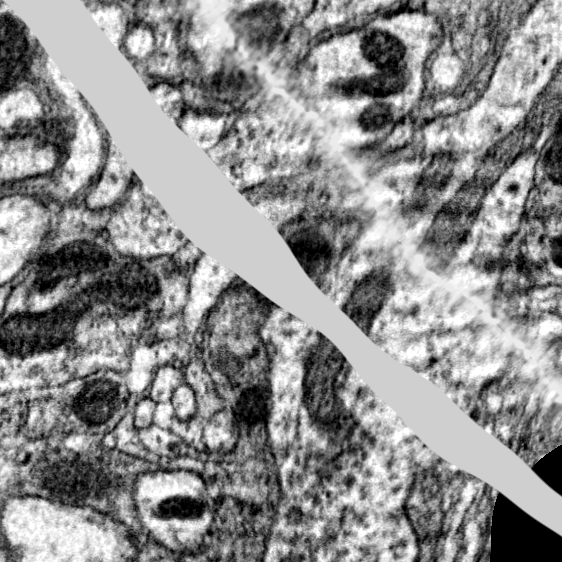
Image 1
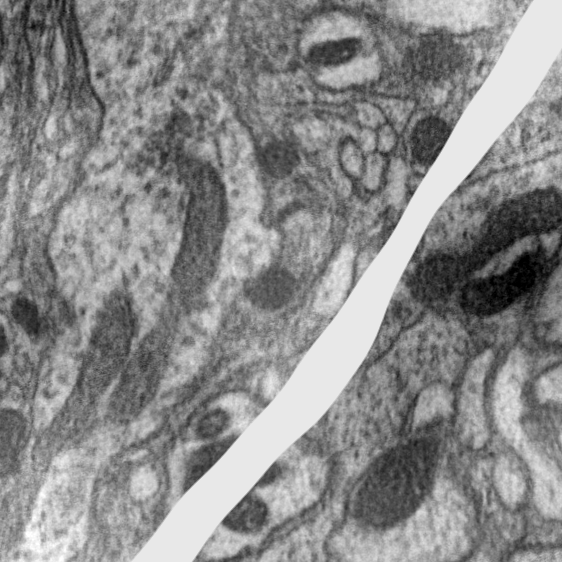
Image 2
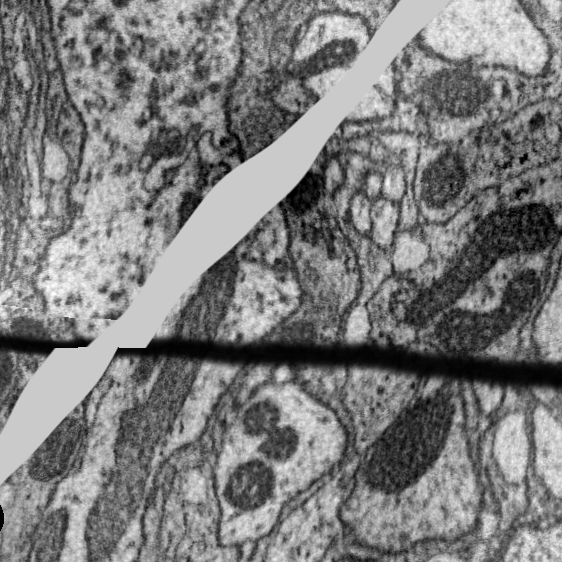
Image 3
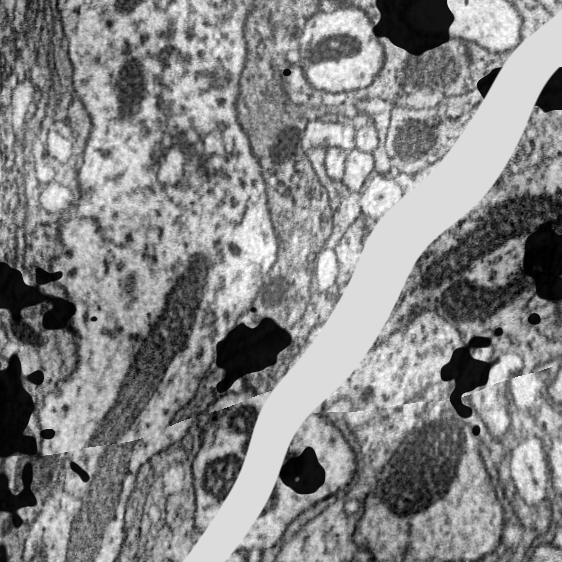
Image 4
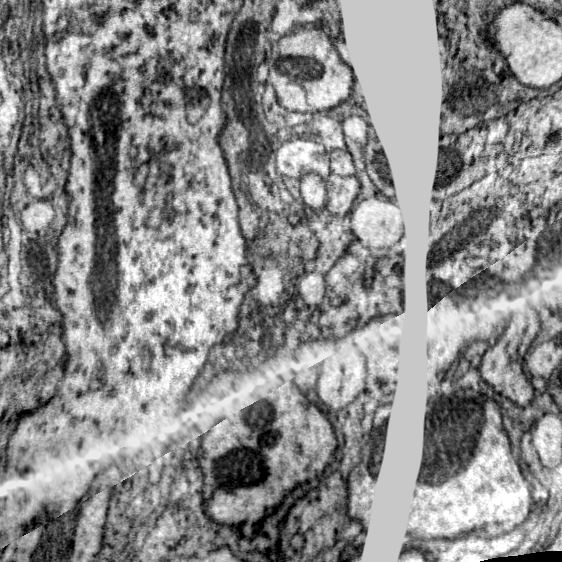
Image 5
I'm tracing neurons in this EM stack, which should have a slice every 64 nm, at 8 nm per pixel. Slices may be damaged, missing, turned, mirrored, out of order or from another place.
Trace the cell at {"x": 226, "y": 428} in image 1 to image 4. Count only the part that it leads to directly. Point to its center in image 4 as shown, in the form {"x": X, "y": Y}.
{"x": 335, "y": 135}

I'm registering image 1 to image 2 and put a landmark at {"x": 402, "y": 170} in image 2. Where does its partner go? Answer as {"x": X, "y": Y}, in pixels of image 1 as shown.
{"x": 131, "y": 379}

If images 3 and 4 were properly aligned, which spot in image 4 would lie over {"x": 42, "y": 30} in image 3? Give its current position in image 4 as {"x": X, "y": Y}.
{"x": 52, "y": 33}

